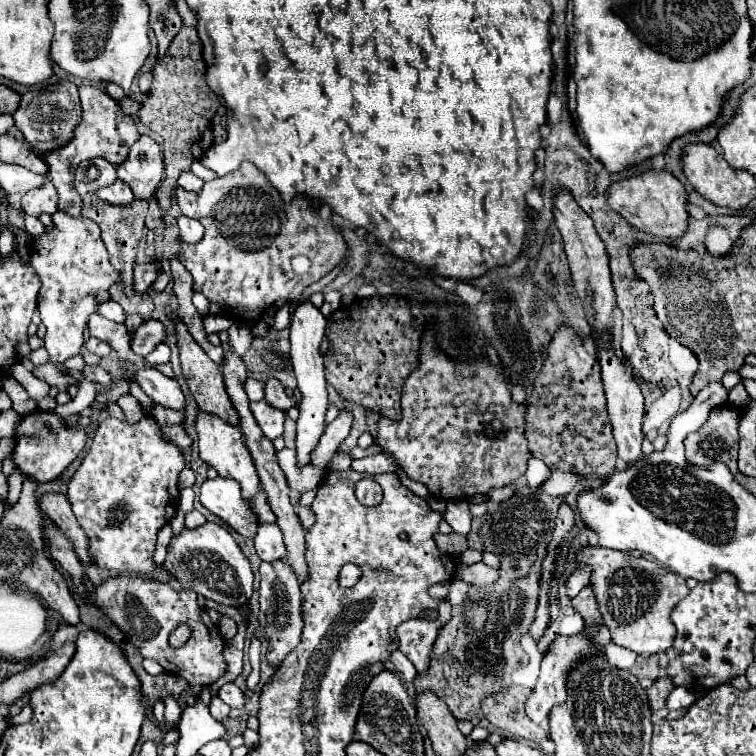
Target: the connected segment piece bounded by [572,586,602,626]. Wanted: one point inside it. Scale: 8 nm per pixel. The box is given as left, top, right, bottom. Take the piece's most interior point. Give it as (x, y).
(584, 603)

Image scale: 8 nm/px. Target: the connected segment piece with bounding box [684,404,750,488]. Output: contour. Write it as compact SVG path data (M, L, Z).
M728 404L714 408L710 412L710 418L708 418L706 426L702 430L690 434L684 440L684 446L686 446L686 460L690 464L694 464L694 466L708 466L712 462L724 462L732 470L736 482L746 488L750 478L740 474L740 470L736 466L736 458L738 458L738 422L740 422L740 416L742 416L742 412L738 408L734 408L734 406L728 406Z

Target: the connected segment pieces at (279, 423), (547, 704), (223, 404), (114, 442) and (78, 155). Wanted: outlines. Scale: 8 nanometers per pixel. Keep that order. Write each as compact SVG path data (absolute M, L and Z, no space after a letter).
M266 400L250 402L250 410L268 440L276 440L284 432L284 412L272 408Z
M598 626L598 628L590 628L590 630L584 630L576 636L570 636L570 638L558 638L554 642L554 646L550 648L548 656L542 660L542 666L540 666L540 676L538 676L538 682L536 682L536 688L532 690L530 698L526 700L526 716L534 722L534 724L544 724L546 718L548 718L548 712L552 706L556 704L562 704L566 700L566 674L570 672L570 668L578 662L580 656L592 656L596 652L600 652L602 646L606 646L610 642L610 632L606 626Z
M180 324L180 326L176 328L176 336L178 336L182 372L184 372L184 376L186 376L188 388L190 388L192 396L196 398L200 410L210 412L210 414L216 414L218 418L228 420L228 424L234 424L234 426L238 428L238 426L240 426L240 416L236 416L236 410L234 410L234 406L232 406L232 400L230 400L230 396L228 396L228 392L226 392L220 366L208 358L208 354L206 354L206 352L202 350L202 346L192 338L192 334L188 332L188 328L186 328L184 324Z
M110 416L100 422L90 454L68 484L72 512L90 538L96 566L144 576L158 568L154 562L156 534L178 510L178 476L184 468L182 450L158 432L152 416L144 416L134 426Z
M80 86L80 100L82 100L82 122L74 130L74 140L70 144L66 144L66 148L58 148L58 152L40 154L46 160L46 164L50 166L50 176L52 176L52 182L56 184L56 190L60 196L58 208L68 212L70 216L78 216L80 206L82 206L80 194L74 190L74 170L78 168L78 164L88 158L104 158L104 160L112 162L114 166L118 166L118 164L122 164L122 160L126 160L128 148L140 136L132 116L124 114L120 104L116 100L112 100L108 94L104 94L104 90L94 88L94 86Z

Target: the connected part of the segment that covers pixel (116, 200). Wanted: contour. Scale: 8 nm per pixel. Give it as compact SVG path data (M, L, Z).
M116 180L116 184L112 186L100 188L96 196L110 204L130 204L134 200L134 194L130 192L130 188L126 188L126 184L122 184L122 180Z

